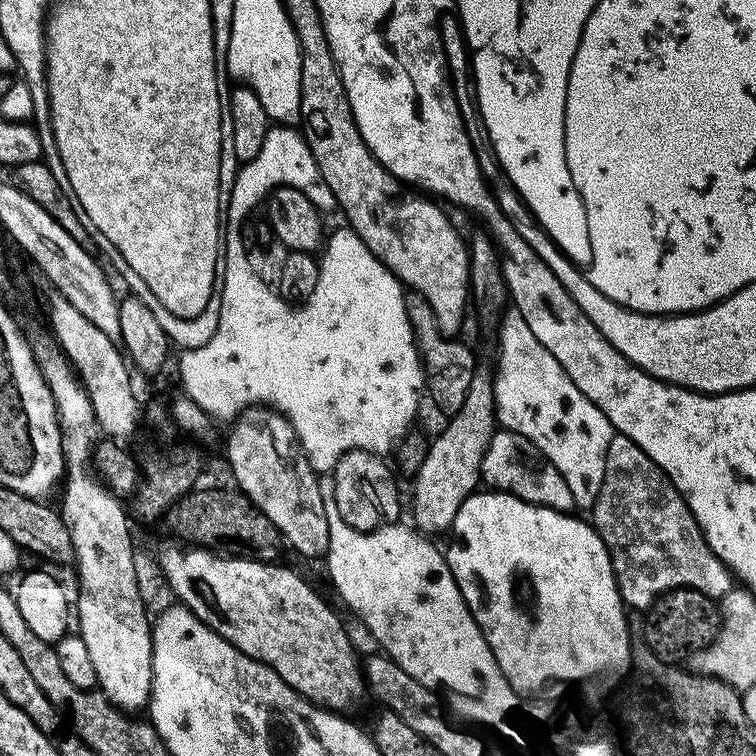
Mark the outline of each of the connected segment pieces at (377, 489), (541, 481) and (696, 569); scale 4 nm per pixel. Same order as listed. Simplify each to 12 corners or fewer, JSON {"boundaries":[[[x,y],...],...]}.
{"boundaries":[[[353,448],[331,473],[341,518],[359,532],[401,519],[383,455]],[[498,430],[480,478],[539,508],[576,508],[566,478],[515,430]],[[606,446],[590,523],[629,609],[734,586],[674,482]]]}

